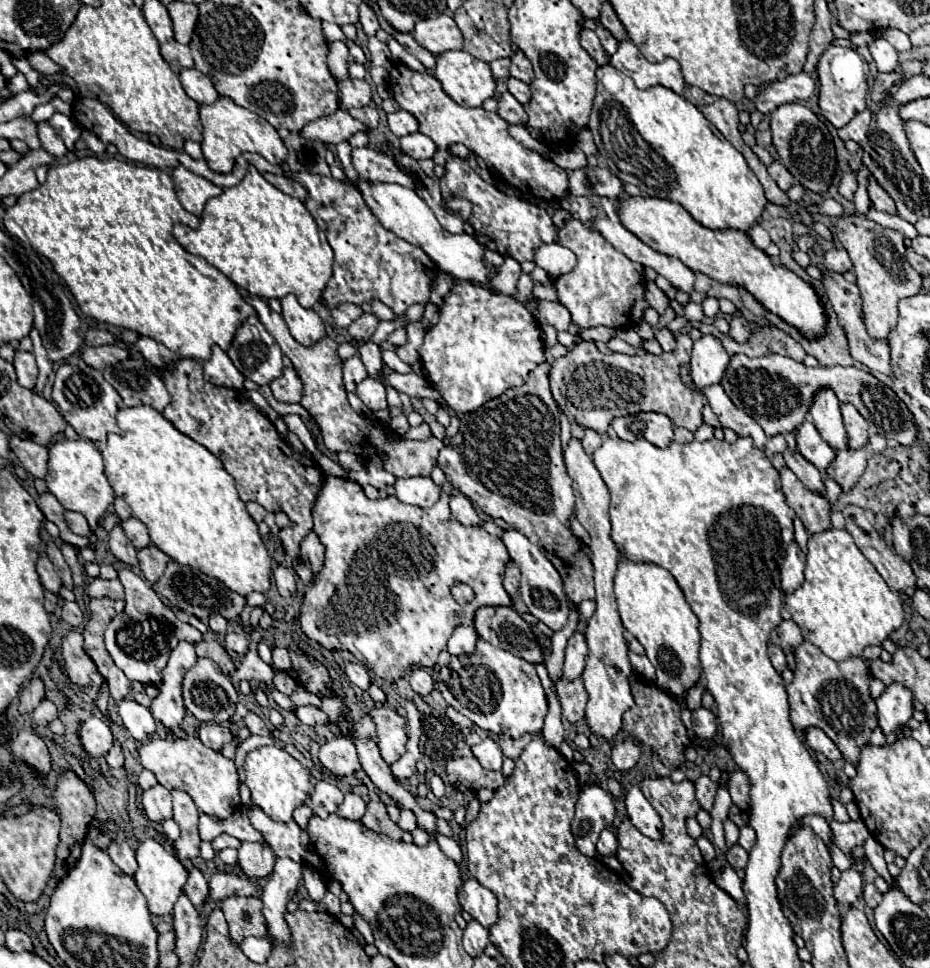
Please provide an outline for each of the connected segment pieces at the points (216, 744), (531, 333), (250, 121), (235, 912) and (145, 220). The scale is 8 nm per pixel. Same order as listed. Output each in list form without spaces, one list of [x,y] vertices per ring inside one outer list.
[[[209,722],[209,724],[201,724],[199,728],[199,740],[209,746],[215,752],[221,752],[221,748],[225,744],[231,744],[235,740],[235,732],[229,724],[217,724],[217,722]]]
[[[465,280],[445,296],[439,322],[425,330],[419,356],[429,384],[457,412],[473,412],[507,388],[521,386],[529,372],[545,362],[537,318],[515,298],[491,294]]]
[[[219,96],[215,104],[209,106],[199,106],[199,116],[203,122],[203,156],[207,166],[213,172],[219,174],[229,174],[237,162],[237,158],[243,152],[255,152],[259,156],[263,156],[269,164],[273,166],[281,166],[287,158],[287,148],[283,144],[283,140],[279,138],[277,130],[259,114],[253,114],[241,106],[237,106],[231,98]]]
[[[231,896],[221,902],[221,910],[229,924],[229,938],[241,946],[245,938],[265,938],[267,926],[261,912],[263,902],[257,896]]]
[[[97,156],[77,158],[77,160],[71,160],[71,162],[63,162],[59,166],[51,166],[49,174],[47,174],[47,182],[41,184],[39,188],[35,188],[33,192],[21,194],[17,204],[7,208],[3,217],[3,225],[11,236],[17,237],[22,242],[29,242],[33,246],[33,250],[37,250],[39,254],[49,258],[55,272],[67,282],[67,286],[69,286],[71,294],[75,296],[83,314],[87,314],[95,320],[119,326],[119,328],[135,330],[141,336],[149,336],[155,342],[167,346],[171,352],[175,352],[181,358],[207,360],[211,356],[213,344],[217,344],[221,350],[227,350],[231,346],[239,326],[245,324],[249,316],[257,316],[257,310],[251,304],[247,304],[247,300],[239,292],[239,288],[229,278],[225,278],[217,268],[211,268],[201,256],[193,256],[181,244],[177,244],[177,240],[171,234],[175,224],[189,224],[189,228],[197,228],[199,218],[189,214],[187,210],[183,210],[183,206],[179,204],[177,194],[175,194],[175,184],[165,172],[155,170],[155,168],[147,168],[147,166],[141,166],[141,164],[133,164],[133,162],[121,162],[121,160],[115,160],[115,158],[99,160]]]

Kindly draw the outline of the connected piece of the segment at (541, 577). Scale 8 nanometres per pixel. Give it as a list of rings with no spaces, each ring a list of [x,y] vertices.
[[[505,530],[501,536],[503,544],[507,546],[507,552],[511,556],[511,560],[519,566],[521,570],[521,584],[519,584],[519,592],[523,596],[523,602],[527,606],[527,610],[539,618],[543,624],[547,624],[553,632],[561,630],[567,624],[567,616],[569,616],[569,602],[567,596],[563,592],[563,580],[557,572],[557,568],[549,562],[549,558],[545,556],[541,546],[531,544],[521,532],[517,530]]]

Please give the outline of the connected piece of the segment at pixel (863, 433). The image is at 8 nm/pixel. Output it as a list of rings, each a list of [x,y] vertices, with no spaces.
[[[841,404],[841,414],[843,414],[843,424],[847,430],[847,442],[849,448],[861,448],[869,440],[869,424],[867,420],[859,414],[859,410],[853,404]]]

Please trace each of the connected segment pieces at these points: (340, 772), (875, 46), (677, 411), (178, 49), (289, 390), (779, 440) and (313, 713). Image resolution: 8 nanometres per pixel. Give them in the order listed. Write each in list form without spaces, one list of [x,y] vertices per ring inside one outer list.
[[[339,736],[325,742],[319,748],[317,758],[333,776],[353,776],[357,770],[361,770],[361,764],[355,752],[357,752],[355,744],[349,738]]]
[[[877,38],[875,42],[869,44],[869,50],[873,54],[873,60],[875,60],[879,72],[893,72],[899,66],[897,52],[895,52],[895,48],[887,40]]]
[[[675,332],[675,342],[677,348],[673,352],[663,352],[659,356],[627,356],[619,352],[601,354],[593,342],[579,342],[569,354],[551,364],[549,384],[553,398],[571,422],[591,428],[601,436],[607,434],[613,418],[637,412],[661,412],[669,416],[675,426],[695,432],[703,424],[701,410],[705,406],[705,396],[697,386],[695,390],[685,386],[679,374],[681,364],[687,364],[691,358],[691,338]]]
[[[175,40],[161,44],[161,56],[169,62],[169,66],[175,74],[179,74],[183,68],[193,68],[191,48],[185,44],[179,44]]]
[[[285,368],[283,376],[271,382],[271,390],[279,402],[301,402],[303,396],[303,384],[293,368]]]
[[[779,434],[779,436],[773,436],[773,438],[769,438],[769,442],[765,444],[765,454],[771,458],[773,454],[777,454],[777,452],[783,452],[787,448],[787,442],[785,442],[785,438]]]
[[[299,706],[299,708],[293,710],[293,714],[295,714],[303,724],[307,724],[307,726],[327,724],[327,722],[329,722],[327,714],[325,714],[321,708],[317,708],[317,706]]]

